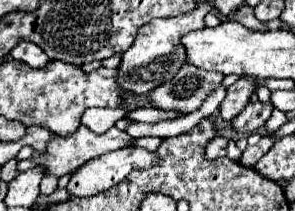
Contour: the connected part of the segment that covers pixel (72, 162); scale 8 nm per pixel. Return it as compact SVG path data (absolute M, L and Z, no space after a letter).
M81 125L75 134L67 136L67 138L55 136L55 138L49 142L45 154L39 154L39 156L29 158L29 160L19 160L19 162L17 162L17 170L19 170L19 172L25 172L27 168L31 168L31 162L33 162L33 166L35 166L35 164L45 164L47 174L63 176L63 174L67 174L67 172L77 170L79 166L83 166L83 164L89 162L91 158L103 156L103 154L113 152L113 150L119 150L119 148L127 148L131 142L133 142L133 138L131 138L127 132L123 132L123 130L111 128L111 130L107 130L105 134L99 134L99 136L97 136L97 134L93 134L89 128L85 128L85 126Z

